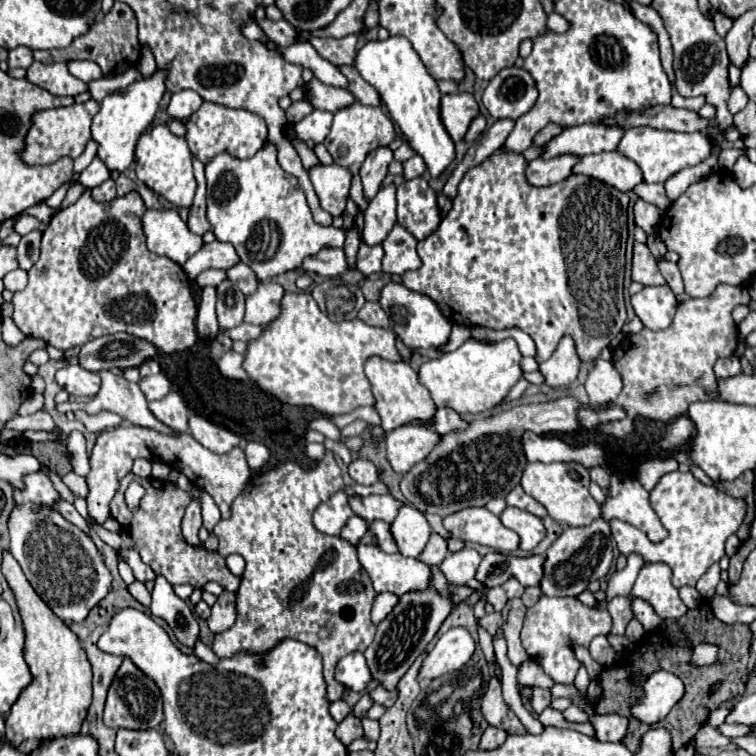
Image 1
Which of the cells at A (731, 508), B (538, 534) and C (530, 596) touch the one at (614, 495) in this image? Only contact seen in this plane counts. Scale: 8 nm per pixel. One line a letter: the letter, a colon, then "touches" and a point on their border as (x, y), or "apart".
A: touches (642, 530)
B: apart
C: apart

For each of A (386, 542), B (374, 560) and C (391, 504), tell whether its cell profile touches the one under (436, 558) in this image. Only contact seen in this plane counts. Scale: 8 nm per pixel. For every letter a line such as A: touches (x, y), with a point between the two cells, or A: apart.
A: apart
B: touches (423, 561)
C: apart

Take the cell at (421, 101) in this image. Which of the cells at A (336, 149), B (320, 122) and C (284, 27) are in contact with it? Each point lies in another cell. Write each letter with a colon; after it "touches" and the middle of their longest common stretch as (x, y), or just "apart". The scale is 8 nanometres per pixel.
A: touches (393, 122)
B: apart
C: apart

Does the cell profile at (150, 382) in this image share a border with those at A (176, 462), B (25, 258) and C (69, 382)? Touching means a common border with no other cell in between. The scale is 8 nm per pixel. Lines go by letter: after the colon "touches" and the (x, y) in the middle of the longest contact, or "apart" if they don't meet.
A: apart
B: apart
C: apart

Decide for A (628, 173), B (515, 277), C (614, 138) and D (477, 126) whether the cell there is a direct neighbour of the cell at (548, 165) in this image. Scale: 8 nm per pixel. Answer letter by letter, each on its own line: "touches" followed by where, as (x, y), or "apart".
A: touches (575, 165)
B: touches (543, 185)
C: touches (563, 154)
D: apart

